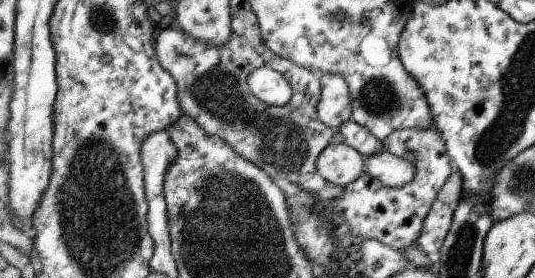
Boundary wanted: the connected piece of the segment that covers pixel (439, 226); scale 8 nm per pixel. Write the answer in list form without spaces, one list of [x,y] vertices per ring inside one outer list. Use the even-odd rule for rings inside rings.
[[[434,201],[430,212],[424,218],[420,236],[416,240],[416,245],[422,246],[422,250],[426,254],[432,252],[441,252],[444,239],[451,232],[451,226],[454,222],[455,209],[447,202]]]

